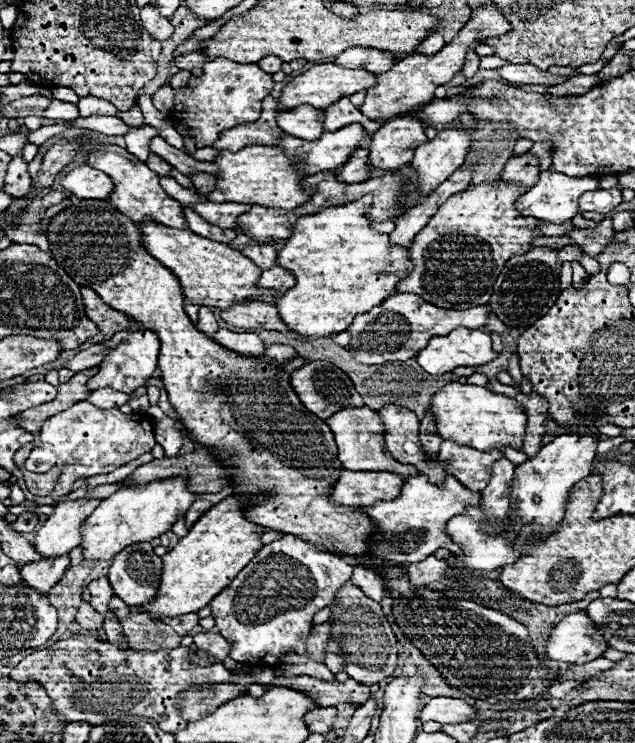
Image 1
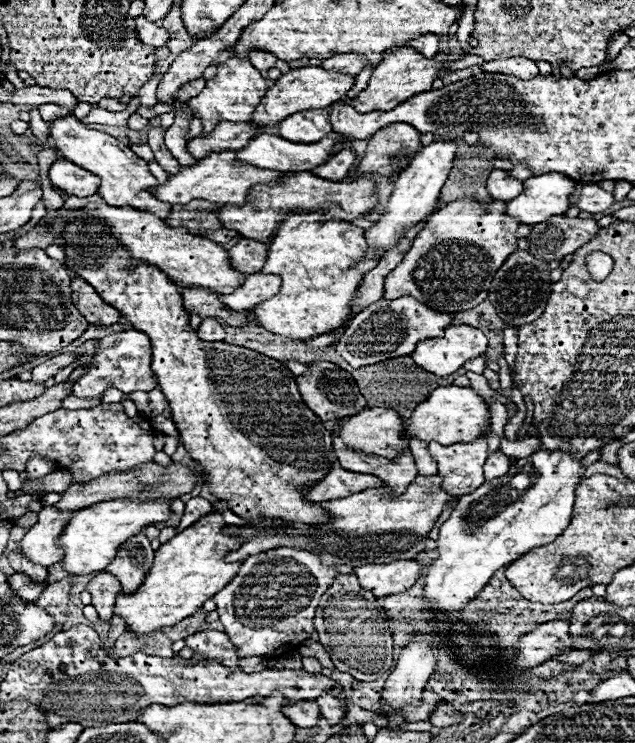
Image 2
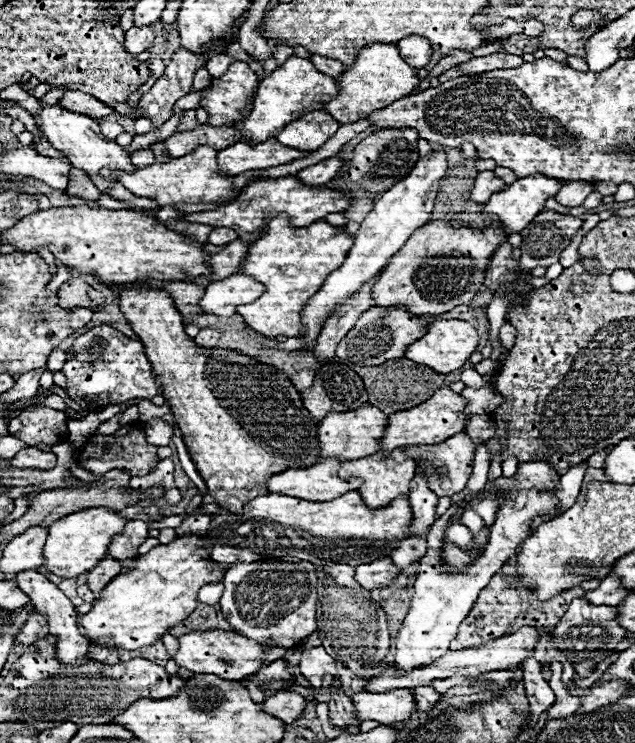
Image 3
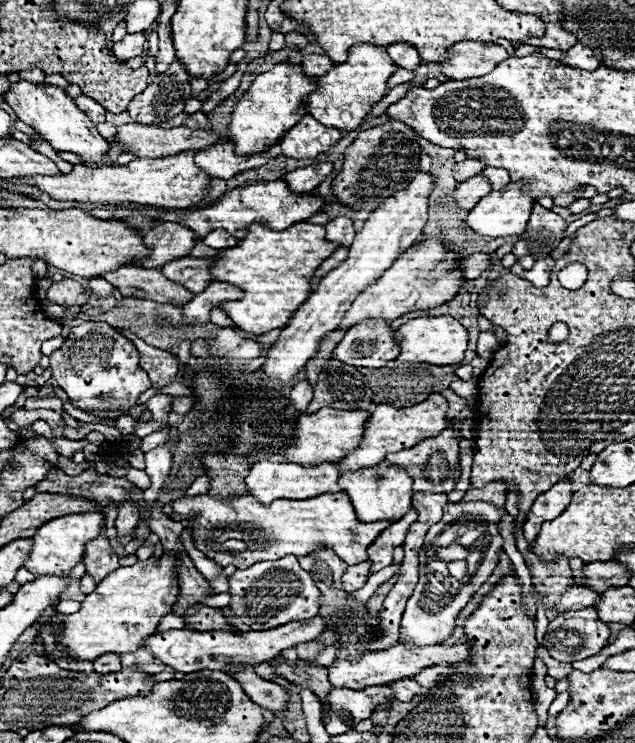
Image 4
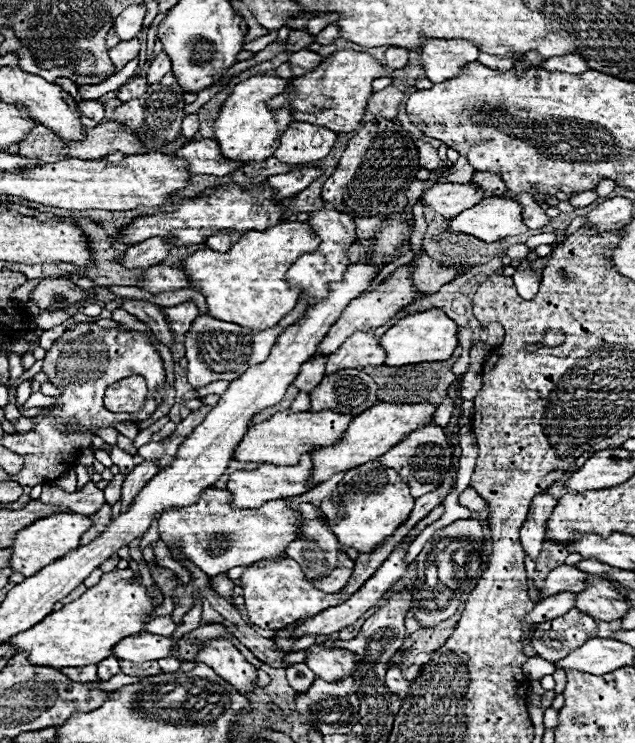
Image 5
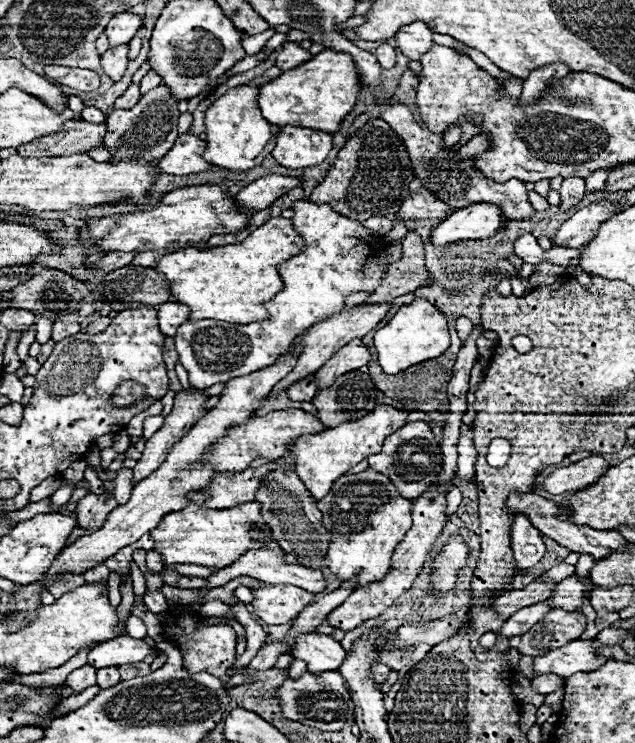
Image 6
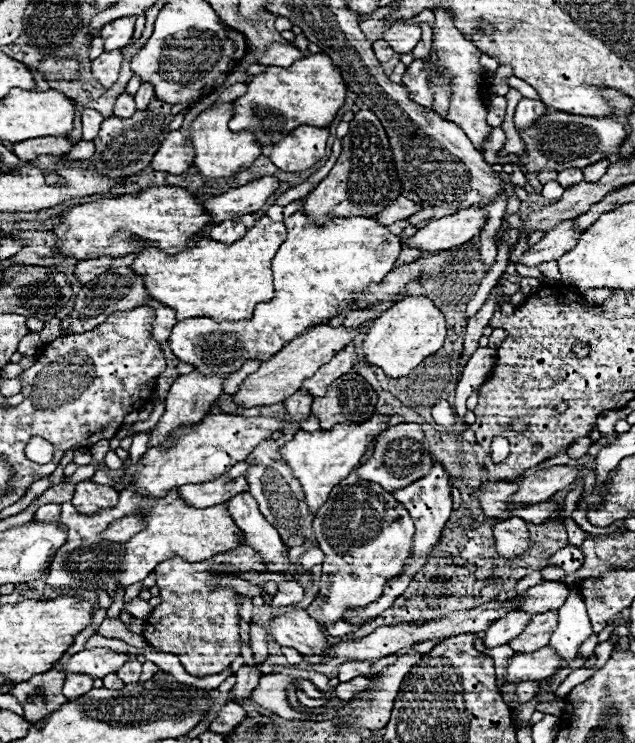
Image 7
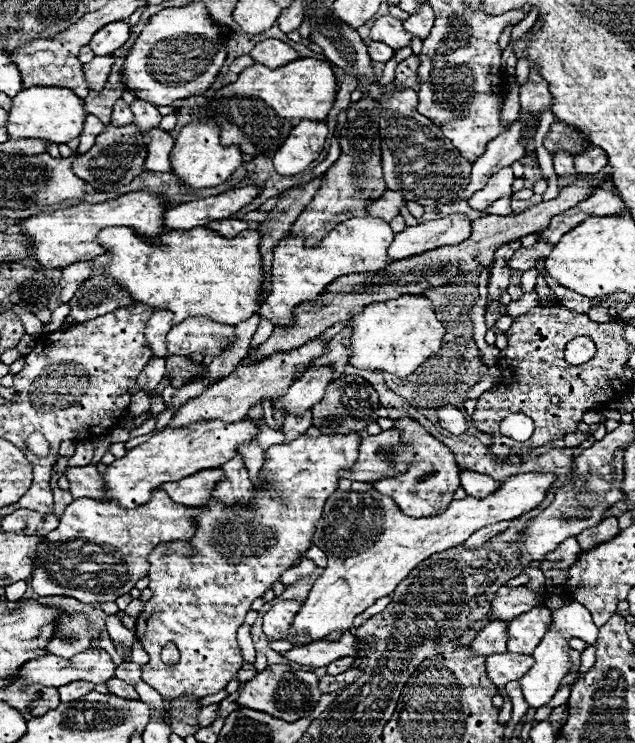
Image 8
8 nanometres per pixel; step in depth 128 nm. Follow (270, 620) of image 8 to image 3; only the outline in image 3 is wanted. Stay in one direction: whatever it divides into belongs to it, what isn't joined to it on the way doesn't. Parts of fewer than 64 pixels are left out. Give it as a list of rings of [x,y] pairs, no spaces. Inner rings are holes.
[[[524,626],[518,632],[510,634],[510,636],[502,636],[498,640],[486,642],[482,646],[474,646],[474,648],[462,648],[462,650],[448,650],[442,658],[434,660],[430,666],[426,668],[418,668],[406,674],[398,674],[398,670],[394,666],[388,666],[382,670],[382,676],[374,678],[368,684],[368,690],[398,690],[398,688],[414,688],[414,686],[430,686],[434,680],[446,680],[452,676],[468,676],[468,678],[476,678],[480,674],[486,674],[490,670],[514,670],[514,666],[520,666],[526,658],[532,656],[532,652],[536,650],[538,642],[542,640],[544,630],[542,628],[534,628],[534,626]]]

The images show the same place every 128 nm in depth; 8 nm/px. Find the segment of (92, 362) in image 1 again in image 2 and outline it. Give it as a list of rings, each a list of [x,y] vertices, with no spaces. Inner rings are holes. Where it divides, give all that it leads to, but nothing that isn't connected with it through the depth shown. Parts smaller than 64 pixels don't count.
[[[74,352],[60,354],[56,358],[50,358],[50,360],[46,360],[44,364],[40,364],[40,366],[36,366],[32,370],[32,380],[34,382],[46,382],[48,378],[52,378],[56,374],[56,370],[62,370],[62,368],[74,364],[74,362],[78,362],[78,356]]]

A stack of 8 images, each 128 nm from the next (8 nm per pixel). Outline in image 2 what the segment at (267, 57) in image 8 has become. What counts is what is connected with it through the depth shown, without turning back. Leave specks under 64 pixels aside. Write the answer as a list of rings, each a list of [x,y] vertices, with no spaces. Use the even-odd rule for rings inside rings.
[[[336,54],[328,60],[324,60],[322,68],[330,72],[340,72],[340,74],[358,74],[368,66],[368,58],[362,54]]]

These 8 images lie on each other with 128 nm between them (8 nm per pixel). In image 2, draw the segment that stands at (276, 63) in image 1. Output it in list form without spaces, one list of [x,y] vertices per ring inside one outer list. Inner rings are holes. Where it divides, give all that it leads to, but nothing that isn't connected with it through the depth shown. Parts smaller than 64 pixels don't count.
[[[262,50],[250,52],[250,58],[248,58],[248,60],[250,60],[252,66],[258,68],[258,70],[270,70],[270,68],[274,68],[276,62],[278,62],[278,58],[274,58],[274,54],[262,52]]]

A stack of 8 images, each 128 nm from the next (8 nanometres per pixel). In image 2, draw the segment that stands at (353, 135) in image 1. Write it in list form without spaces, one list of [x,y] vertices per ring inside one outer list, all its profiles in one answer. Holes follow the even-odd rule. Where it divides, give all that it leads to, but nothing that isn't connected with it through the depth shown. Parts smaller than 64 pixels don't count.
[[[334,132],[322,138],[322,142],[314,142],[314,146],[298,146],[296,142],[286,142],[284,138],[278,138],[276,134],[260,134],[246,148],[238,150],[236,156],[238,160],[244,160],[258,168],[268,168],[268,170],[278,170],[278,172],[304,172],[304,170],[314,170],[326,160],[330,160],[330,156],[334,156],[334,146],[340,140],[342,140],[342,134]]]

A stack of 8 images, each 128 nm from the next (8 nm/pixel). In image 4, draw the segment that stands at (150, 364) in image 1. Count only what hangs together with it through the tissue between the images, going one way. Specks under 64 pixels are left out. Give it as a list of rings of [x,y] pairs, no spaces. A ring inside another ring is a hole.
[[[84,322],[72,328],[64,346],[50,356],[52,378],[80,410],[130,410],[152,382],[140,368],[136,346],[106,322]]]

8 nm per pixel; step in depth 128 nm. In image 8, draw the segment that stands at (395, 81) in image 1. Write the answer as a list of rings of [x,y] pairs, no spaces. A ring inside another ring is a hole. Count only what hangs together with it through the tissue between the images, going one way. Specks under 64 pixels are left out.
[[[300,58],[276,70],[262,64],[246,68],[236,82],[218,90],[206,108],[208,118],[218,122],[226,146],[238,144],[250,156],[272,156],[300,120],[324,122],[336,102],[336,94],[338,84],[332,66],[326,60]]]

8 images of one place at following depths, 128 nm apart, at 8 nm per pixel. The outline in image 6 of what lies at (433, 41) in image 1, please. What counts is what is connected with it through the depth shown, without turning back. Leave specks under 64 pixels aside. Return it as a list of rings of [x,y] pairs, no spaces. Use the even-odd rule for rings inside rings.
[[[382,44],[376,50],[376,58],[382,68],[392,68],[396,64],[396,48],[392,48],[390,44]]]

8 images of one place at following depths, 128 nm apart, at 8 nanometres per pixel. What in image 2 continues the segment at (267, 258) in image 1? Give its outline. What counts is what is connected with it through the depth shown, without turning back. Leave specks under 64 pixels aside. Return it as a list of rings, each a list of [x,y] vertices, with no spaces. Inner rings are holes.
[[[242,238],[228,250],[232,266],[246,274],[256,274],[258,270],[262,270],[262,262],[266,262],[266,246],[268,244],[264,242]]]

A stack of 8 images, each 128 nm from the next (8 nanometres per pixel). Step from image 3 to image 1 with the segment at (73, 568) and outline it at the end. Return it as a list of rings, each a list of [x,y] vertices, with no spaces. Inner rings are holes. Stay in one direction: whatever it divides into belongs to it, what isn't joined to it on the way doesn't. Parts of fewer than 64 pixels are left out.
[[[170,478],[144,484],[140,488],[122,488],[100,502],[100,506],[82,524],[82,546],[86,560],[110,560],[120,550],[134,542],[150,542],[166,534],[180,516],[186,514],[190,504],[198,498],[188,490],[188,478]]]

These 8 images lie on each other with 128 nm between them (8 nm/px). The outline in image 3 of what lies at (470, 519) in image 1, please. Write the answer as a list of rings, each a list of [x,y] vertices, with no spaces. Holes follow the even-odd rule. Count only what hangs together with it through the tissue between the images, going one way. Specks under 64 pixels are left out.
[[[546,460],[522,462],[522,464],[518,464],[518,472],[512,478],[502,476],[494,482],[488,482],[482,492],[468,494],[464,500],[452,504],[448,508],[448,512],[432,524],[430,534],[428,534],[428,552],[420,560],[420,574],[414,584],[412,608],[410,608],[408,616],[404,618],[398,638],[396,638],[394,664],[398,666],[398,670],[416,670],[418,666],[428,666],[430,662],[434,662],[434,658],[440,658],[448,650],[450,642],[458,634],[458,626],[462,624],[462,620],[472,610],[474,602],[478,600],[480,590],[486,588],[490,578],[500,572],[500,568],[508,562],[510,556],[516,554],[516,548],[520,546],[520,542],[526,540],[534,532],[532,522],[538,516],[560,512],[560,504],[556,498],[558,484],[560,484],[560,474],[556,474],[556,470],[552,468],[550,462],[546,462]],[[488,496],[496,496],[500,508],[496,512],[494,524],[490,526],[490,536],[488,536],[486,546],[480,550],[478,558],[472,564],[468,564],[466,568],[462,568],[462,570],[450,568],[442,556],[446,528],[454,522],[460,522],[464,510],[468,510],[472,506],[472,500],[476,500],[476,498],[482,500]]]

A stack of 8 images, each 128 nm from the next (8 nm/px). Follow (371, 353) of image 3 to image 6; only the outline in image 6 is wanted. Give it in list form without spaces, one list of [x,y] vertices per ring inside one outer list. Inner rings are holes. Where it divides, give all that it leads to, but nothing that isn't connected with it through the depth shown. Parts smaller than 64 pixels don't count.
[[[354,338],[350,340],[346,346],[342,346],[318,372],[316,372],[316,382],[318,388],[324,390],[328,388],[334,378],[338,378],[338,374],[346,374],[350,370],[358,370],[362,366],[366,366],[372,360],[370,350],[366,348],[366,344],[362,342],[362,338]]]

